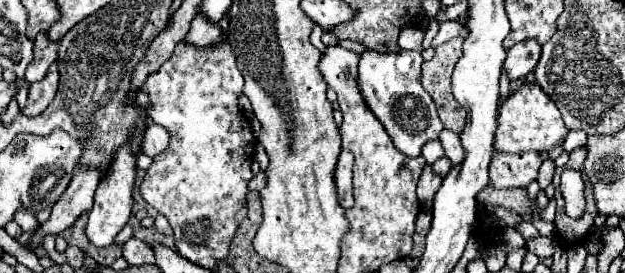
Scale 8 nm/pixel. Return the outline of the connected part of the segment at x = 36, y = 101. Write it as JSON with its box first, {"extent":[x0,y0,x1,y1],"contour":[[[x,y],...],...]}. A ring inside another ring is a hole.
{"extent":[21,62,59,118],"contour":[[[53,62],[47,76],[41,82],[35,82],[29,86],[29,98],[27,98],[27,104],[21,108],[21,114],[27,114],[33,118],[45,112],[45,108],[53,100],[53,94],[57,94],[57,82],[59,82],[57,62]]]}

